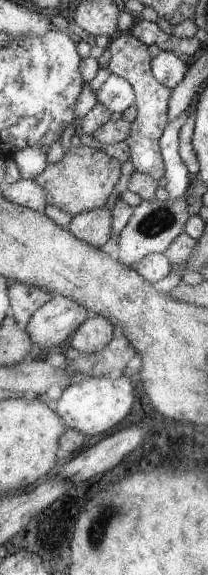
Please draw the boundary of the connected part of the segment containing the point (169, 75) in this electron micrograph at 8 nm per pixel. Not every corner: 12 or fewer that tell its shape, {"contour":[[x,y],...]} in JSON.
{"contour":[[161,51],[152,74],[171,91],[189,68],[182,56]]}

